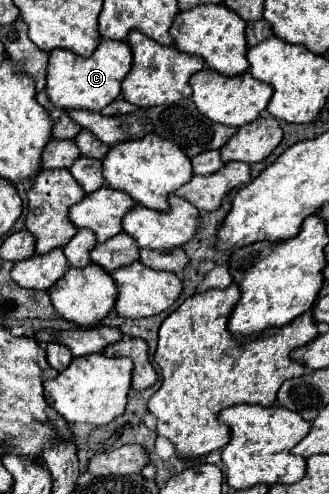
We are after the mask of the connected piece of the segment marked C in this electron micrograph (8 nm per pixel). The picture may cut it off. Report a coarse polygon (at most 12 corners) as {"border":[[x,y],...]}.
{"border":[[101,38],[89,56],[51,50],[47,96],[99,112],[121,92],[133,54]]}

